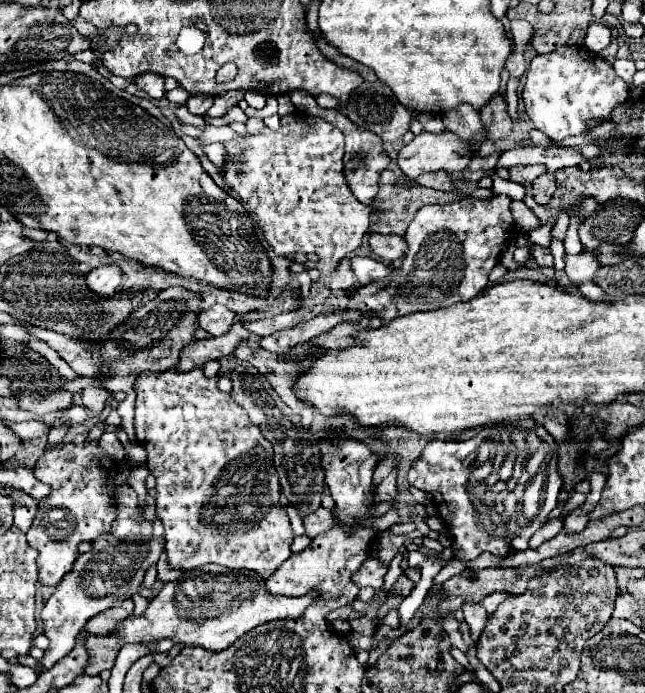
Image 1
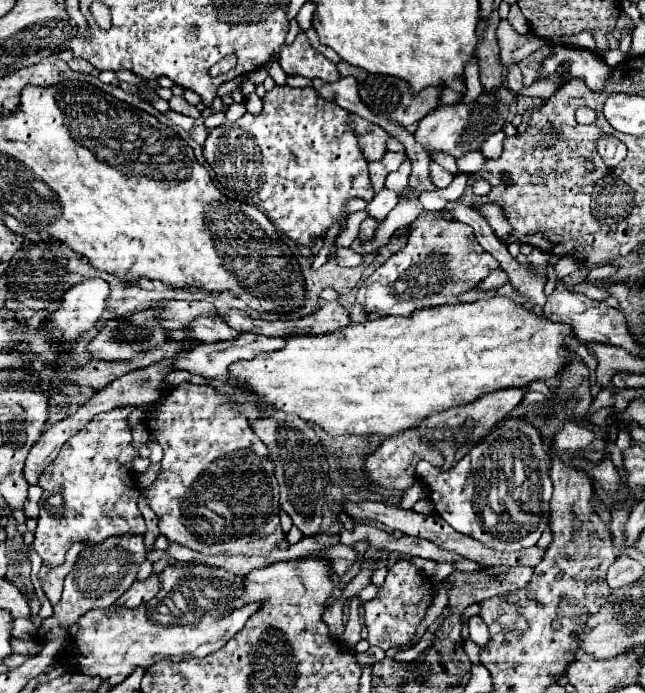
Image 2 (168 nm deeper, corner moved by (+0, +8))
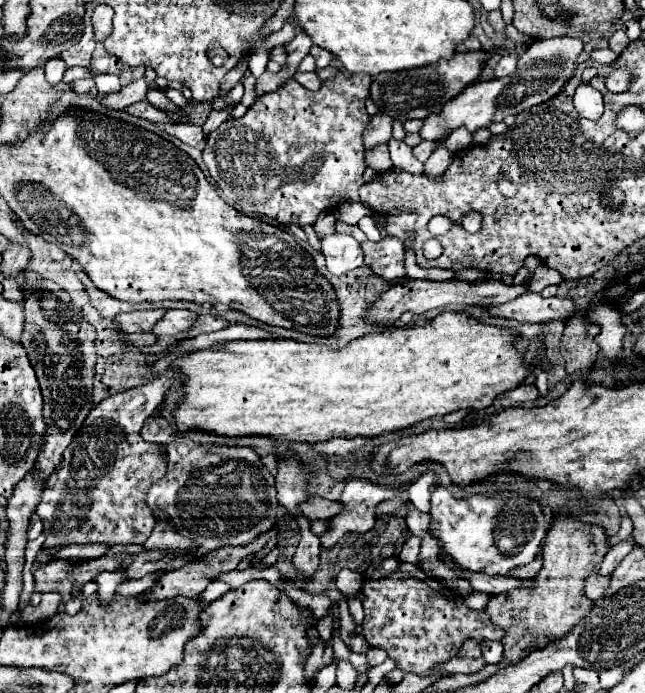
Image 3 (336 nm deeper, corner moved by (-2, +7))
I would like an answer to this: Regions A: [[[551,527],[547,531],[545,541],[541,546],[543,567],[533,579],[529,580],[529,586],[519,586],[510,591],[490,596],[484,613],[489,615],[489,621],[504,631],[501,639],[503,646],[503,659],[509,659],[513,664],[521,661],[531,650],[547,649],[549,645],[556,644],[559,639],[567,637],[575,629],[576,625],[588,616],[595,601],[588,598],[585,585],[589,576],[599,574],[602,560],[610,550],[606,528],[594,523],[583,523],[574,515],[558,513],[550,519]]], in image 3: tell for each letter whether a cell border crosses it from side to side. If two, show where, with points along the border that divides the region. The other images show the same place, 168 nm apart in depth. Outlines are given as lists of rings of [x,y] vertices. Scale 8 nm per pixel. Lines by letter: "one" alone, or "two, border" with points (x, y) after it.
A: one

